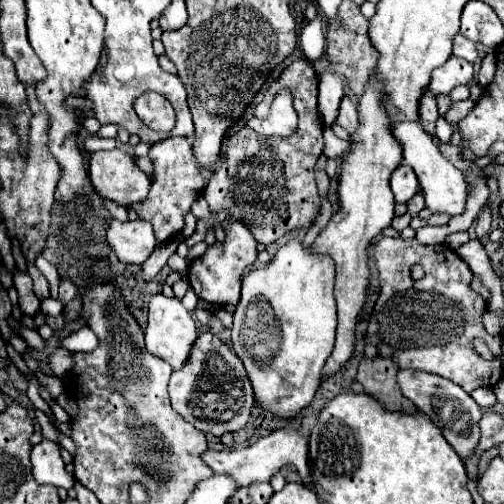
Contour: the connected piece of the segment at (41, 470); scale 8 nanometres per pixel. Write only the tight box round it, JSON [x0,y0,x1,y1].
[32,439,74,489]

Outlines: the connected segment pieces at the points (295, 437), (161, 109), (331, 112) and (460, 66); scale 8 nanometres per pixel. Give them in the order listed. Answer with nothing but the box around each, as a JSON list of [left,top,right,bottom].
[[202,429,310,487],[134,93,174,127],[318,71,344,127],[430,55,474,95]]

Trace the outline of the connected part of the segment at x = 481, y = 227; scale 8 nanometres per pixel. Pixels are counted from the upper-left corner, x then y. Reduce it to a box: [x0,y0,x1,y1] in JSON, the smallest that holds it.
[476,207,492,239]

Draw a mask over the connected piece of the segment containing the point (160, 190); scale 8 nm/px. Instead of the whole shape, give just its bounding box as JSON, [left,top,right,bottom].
[132,137,204,243]

